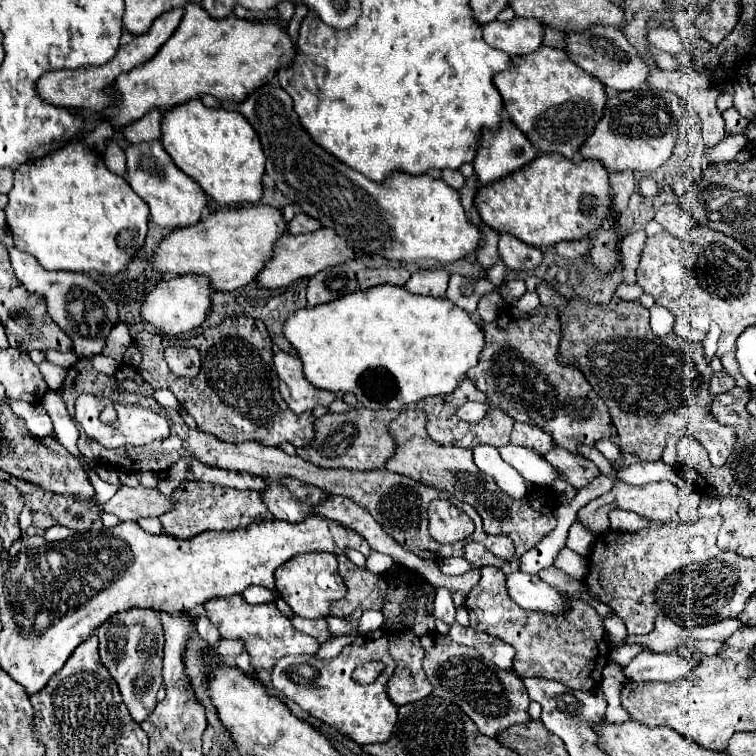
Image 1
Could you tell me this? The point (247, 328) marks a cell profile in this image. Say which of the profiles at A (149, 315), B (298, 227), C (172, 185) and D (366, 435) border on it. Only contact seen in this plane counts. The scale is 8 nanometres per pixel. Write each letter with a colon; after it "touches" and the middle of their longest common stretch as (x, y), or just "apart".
A: touches (162, 333)
B: apart
C: apart
D: touches (313, 436)

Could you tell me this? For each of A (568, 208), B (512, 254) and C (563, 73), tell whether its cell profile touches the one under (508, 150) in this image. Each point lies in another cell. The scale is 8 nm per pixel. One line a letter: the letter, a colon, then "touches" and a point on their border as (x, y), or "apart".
A: touches (513, 172)
B: apart
C: touches (528, 139)

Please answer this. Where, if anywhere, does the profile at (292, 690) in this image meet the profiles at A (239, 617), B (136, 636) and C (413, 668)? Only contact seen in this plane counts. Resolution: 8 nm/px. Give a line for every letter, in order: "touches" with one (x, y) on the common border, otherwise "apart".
A: touches (292, 654)
B: apart
C: touches (387, 694)

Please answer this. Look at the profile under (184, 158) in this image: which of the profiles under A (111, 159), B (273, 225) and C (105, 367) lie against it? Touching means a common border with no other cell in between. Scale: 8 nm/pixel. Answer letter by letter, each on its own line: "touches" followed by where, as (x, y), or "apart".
A: apart
B: touches (240, 204)
C: apart

